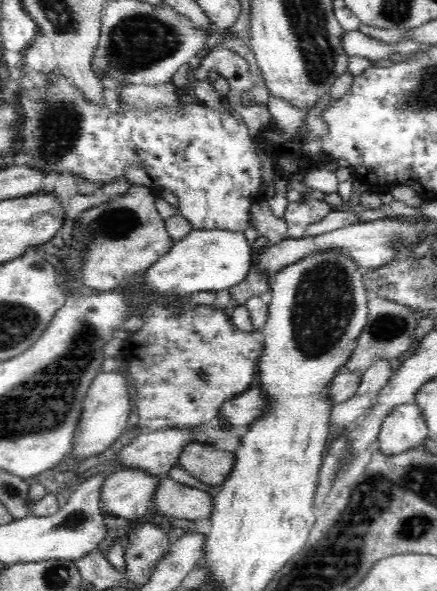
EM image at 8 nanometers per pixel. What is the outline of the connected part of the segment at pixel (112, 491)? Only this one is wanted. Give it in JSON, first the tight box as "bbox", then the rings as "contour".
{"bbox":[99,467,161,520],"contour":[[[120,467],[101,486],[99,507],[104,514],[129,520],[142,518],[161,479],[139,468]]]}

